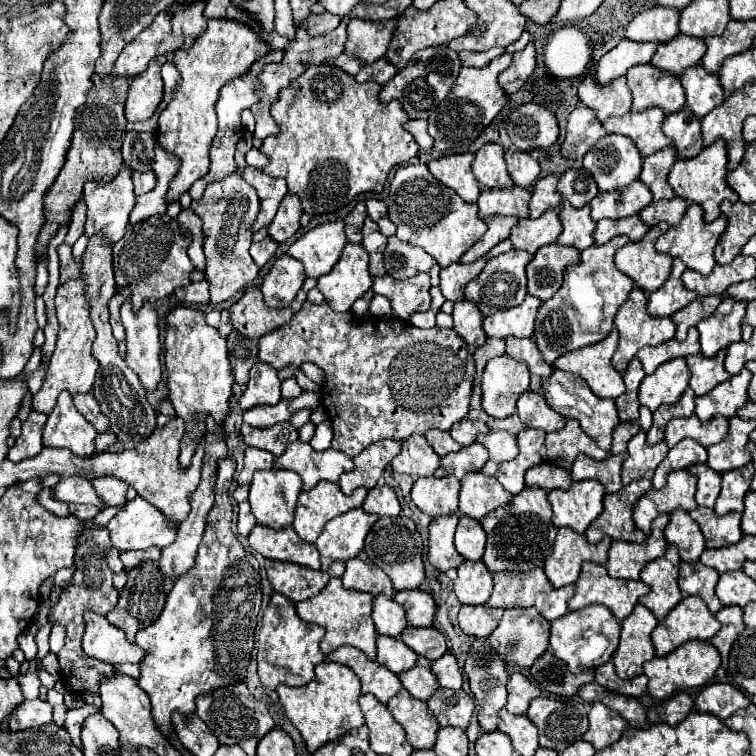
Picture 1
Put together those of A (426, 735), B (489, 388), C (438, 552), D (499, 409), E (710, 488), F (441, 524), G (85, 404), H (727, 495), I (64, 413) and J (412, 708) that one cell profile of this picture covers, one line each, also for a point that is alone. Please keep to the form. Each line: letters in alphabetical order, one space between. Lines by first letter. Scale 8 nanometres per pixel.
A J
B D
C F
E
G
H
I

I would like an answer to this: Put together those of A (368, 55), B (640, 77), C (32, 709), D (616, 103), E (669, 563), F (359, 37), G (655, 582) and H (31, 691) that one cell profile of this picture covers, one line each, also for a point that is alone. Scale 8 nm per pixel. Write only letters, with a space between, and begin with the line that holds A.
A F
B
C
D
E G
H

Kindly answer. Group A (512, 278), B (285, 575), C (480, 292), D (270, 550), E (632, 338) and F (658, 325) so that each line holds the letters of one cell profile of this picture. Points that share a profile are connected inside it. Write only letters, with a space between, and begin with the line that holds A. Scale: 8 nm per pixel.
A C
B
D
E F

